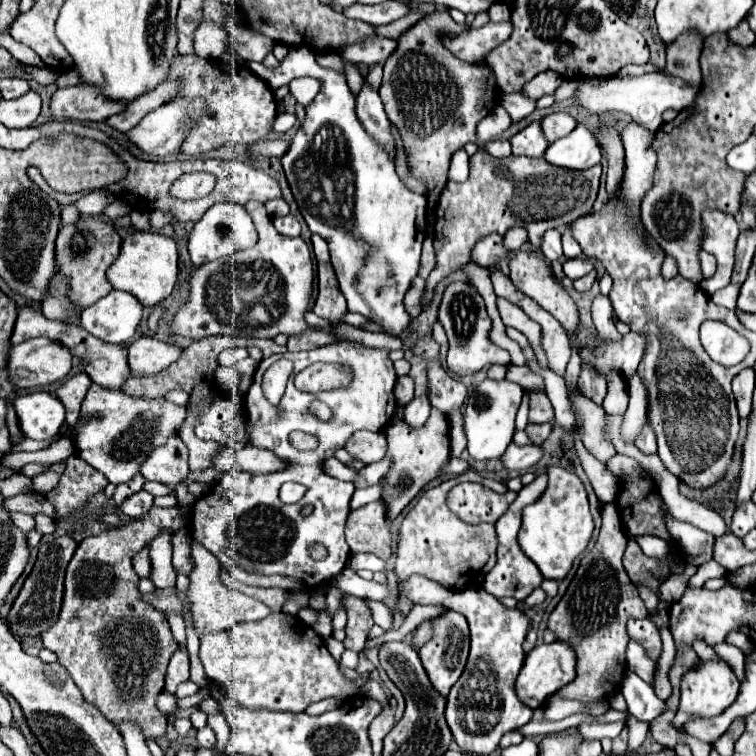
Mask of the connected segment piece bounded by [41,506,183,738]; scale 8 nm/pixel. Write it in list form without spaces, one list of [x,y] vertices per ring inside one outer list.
[[[153,506],[147,514],[143,514],[139,520],[131,520],[129,524],[105,530],[97,536],[85,538],[77,552],[73,554],[67,574],[65,574],[65,592],[63,592],[63,604],[57,622],[53,628],[49,628],[45,634],[41,634],[43,646],[53,650],[59,658],[59,664],[67,668],[75,684],[79,686],[83,698],[91,702],[95,708],[101,710],[101,714],[109,722],[121,722],[121,720],[137,720],[143,724],[143,732],[147,738],[159,738],[165,734],[167,718],[155,708],[157,694],[163,692],[163,680],[167,672],[167,664],[171,656],[177,650],[177,642],[171,636],[171,628],[167,618],[153,610],[147,602],[141,602],[137,582],[139,576],[135,574],[131,566],[131,558],[145,546],[149,546],[155,536],[167,532],[173,534],[183,526],[181,510],[177,506],[173,508],[157,508]]]

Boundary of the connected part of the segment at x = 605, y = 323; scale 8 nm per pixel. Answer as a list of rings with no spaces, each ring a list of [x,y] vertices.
[[[599,294],[599,296],[593,300],[591,314],[593,314],[593,322],[595,322],[601,338],[607,338],[607,340],[619,340],[619,338],[621,338],[621,334],[617,334],[617,330],[615,330],[613,306],[611,306],[611,302],[609,302],[607,296]]]

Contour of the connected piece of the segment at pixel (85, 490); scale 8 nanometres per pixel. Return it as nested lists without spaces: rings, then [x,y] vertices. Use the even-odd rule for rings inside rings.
[[[73,454],[67,458],[67,468],[59,480],[59,486],[47,494],[47,498],[55,504],[57,516],[67,516],[73,510],[81,508],[89,496],[101,492],[105,486],[107,478],[93,470],[77,454]]]

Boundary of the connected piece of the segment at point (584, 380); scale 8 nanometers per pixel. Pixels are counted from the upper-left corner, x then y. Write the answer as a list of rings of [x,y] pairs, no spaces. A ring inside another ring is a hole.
[[[583,364],[581,366],[581,376],[579,376],[579,390],[583,396],[587,396],[589,400],[593,400],[595,404],[603,404],[603,398],[607,394],[607,384],[601,378],[601,374],[591,366],[591,364]]]

